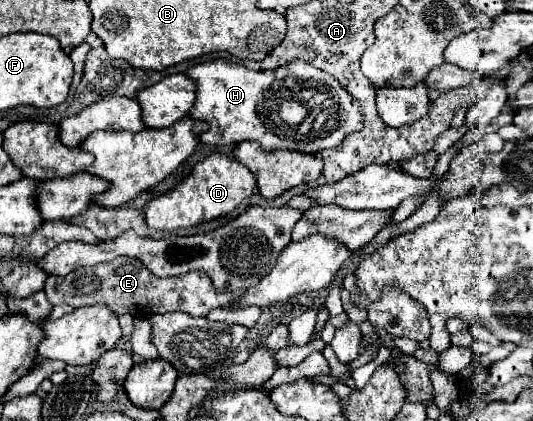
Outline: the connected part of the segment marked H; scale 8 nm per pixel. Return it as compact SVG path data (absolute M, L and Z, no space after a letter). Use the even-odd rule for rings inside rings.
M215 59L191 67L187 75L197 81L197 99L189 115L193 119L201 119L209 123L209 129L199 137L201 143L207 145L233 145L241 141L257 141L261 149L267 153L289 149L289 151L315 155L323 149L337 147L343 139L347 139L347 135L363 127L363 113L359 101L333 75L319 71L317 67L311 67L301 59L271 71L251 71L227 59ZM285 119L303 119L303 121L291 125Z

